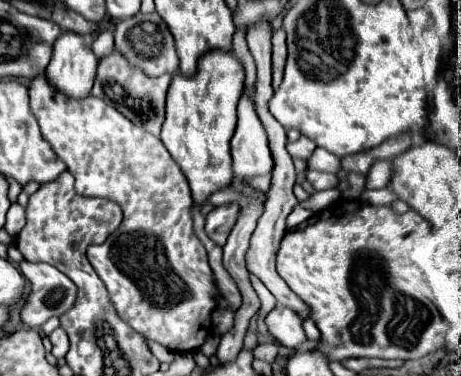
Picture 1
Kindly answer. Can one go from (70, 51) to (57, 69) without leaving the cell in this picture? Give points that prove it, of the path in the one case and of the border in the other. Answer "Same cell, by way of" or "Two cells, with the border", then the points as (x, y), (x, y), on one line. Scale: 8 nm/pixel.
Same cell, by way of (59, 63)

